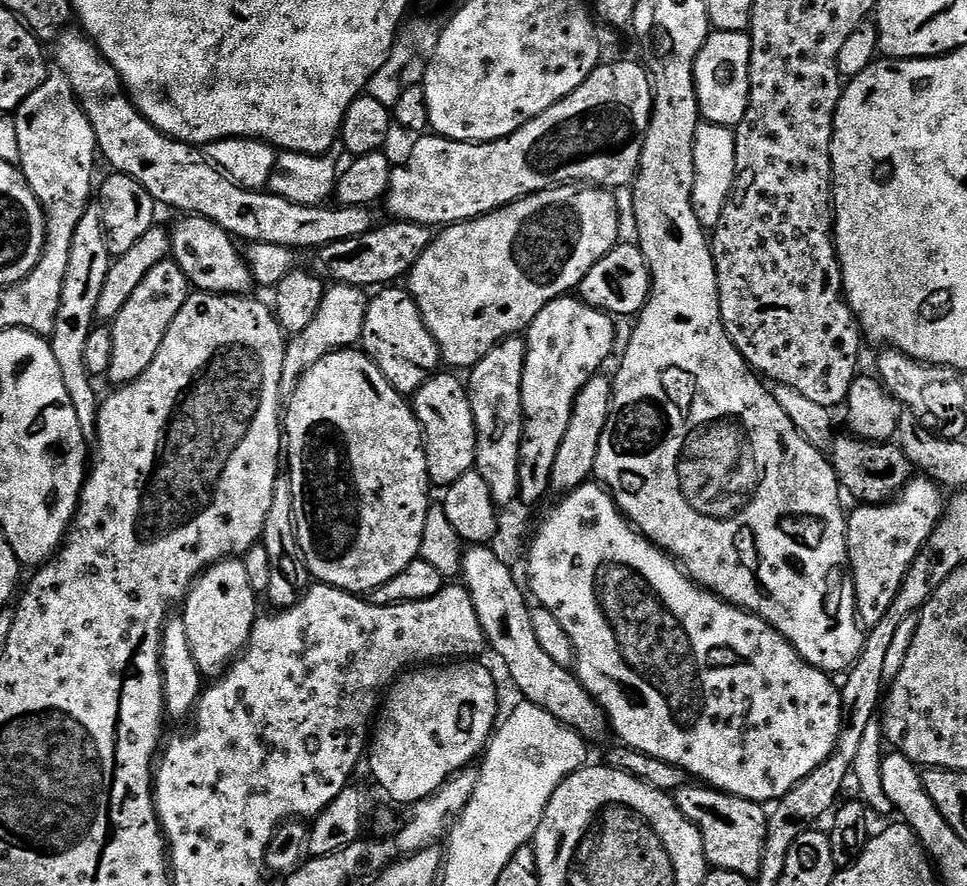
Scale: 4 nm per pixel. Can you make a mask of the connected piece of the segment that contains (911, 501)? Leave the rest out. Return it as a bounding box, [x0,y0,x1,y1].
[848,474,946,626]

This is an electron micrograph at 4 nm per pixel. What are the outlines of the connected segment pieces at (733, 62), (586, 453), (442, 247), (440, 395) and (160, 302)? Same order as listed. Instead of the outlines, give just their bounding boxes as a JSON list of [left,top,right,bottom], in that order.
[[692,31,751,129],[549,374,612,494],[406,184,621,370],[410,374,476,490],[107,258,190,385]]

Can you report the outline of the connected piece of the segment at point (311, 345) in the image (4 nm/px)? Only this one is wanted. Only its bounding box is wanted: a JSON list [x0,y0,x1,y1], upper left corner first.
[281,283,369,393]

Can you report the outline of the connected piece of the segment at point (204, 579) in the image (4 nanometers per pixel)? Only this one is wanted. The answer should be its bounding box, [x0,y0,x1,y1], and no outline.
[182,559,258,677]

